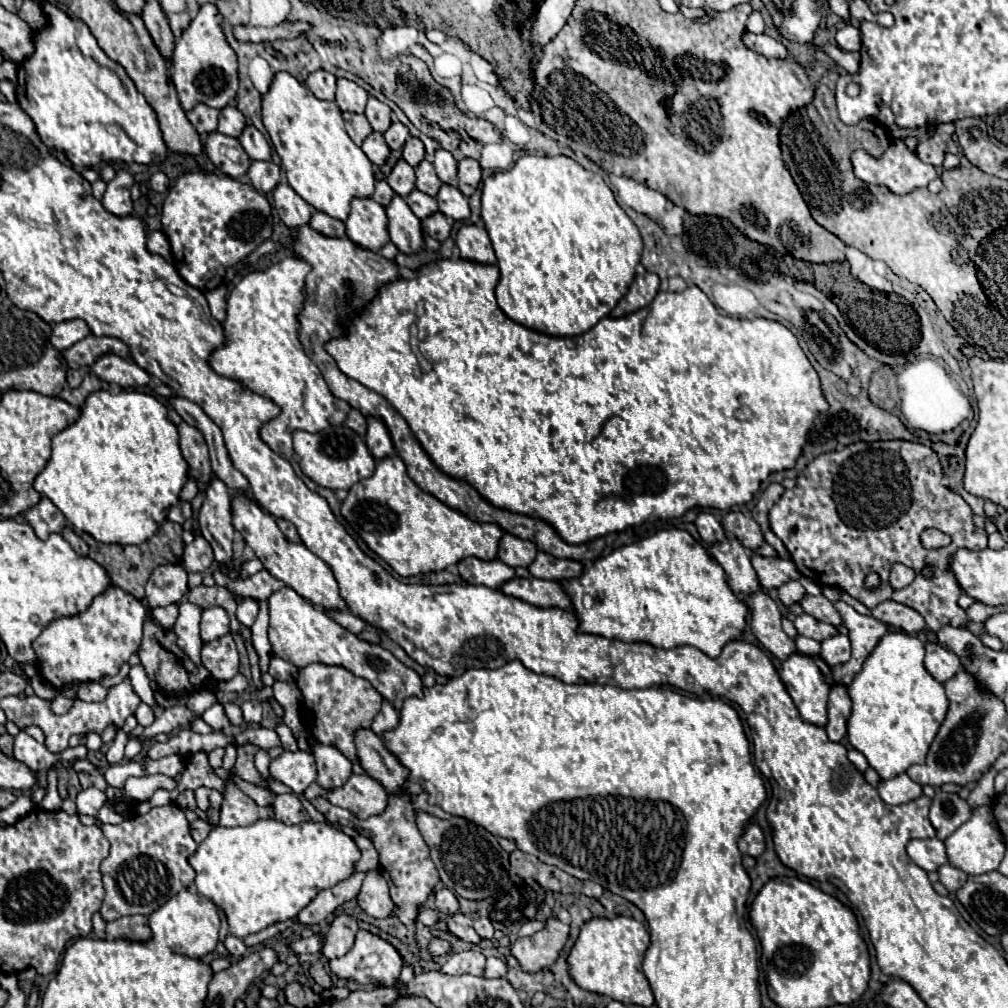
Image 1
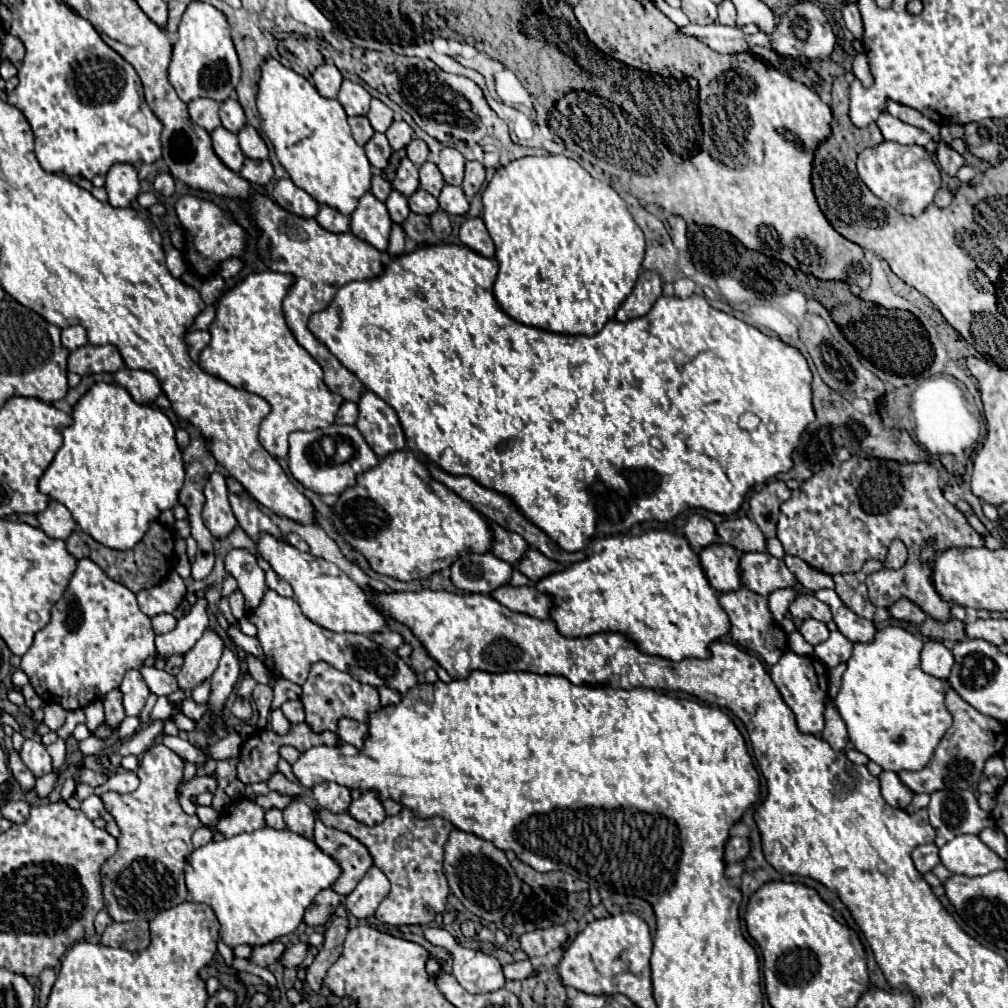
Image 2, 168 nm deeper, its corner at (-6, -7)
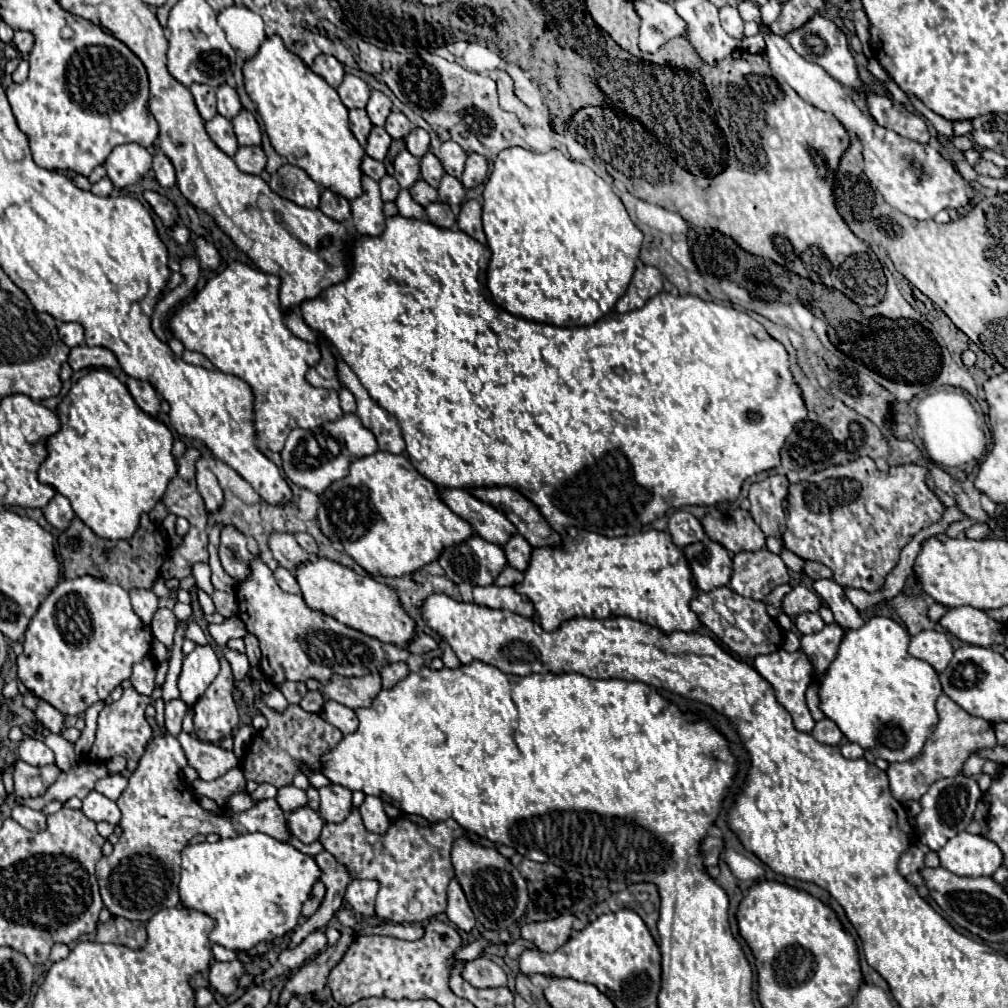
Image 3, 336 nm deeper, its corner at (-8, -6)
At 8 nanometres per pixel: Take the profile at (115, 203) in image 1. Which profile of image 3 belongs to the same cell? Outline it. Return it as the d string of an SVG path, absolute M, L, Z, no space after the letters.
M121 144L113 148L105 162L105 168L115 190L123 190L149 172L151 154L139 144Z

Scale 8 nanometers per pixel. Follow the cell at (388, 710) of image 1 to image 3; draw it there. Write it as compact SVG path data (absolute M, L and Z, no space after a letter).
M399 662L399 664L389 664L381 670L381 684L385 690L391 690L393 686L397 686L397 682L403 682L407 678L409 670L407 664Z

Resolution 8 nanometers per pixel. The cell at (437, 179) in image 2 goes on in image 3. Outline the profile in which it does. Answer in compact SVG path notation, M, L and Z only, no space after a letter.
M427 152L425 156L423 156L423 160L421 160L421 178L429 184L429 186L433 186L433 188L439 188L439 182L441 182L441 178L443 178L443 166L441 166L441 162L431 154L431 152Z

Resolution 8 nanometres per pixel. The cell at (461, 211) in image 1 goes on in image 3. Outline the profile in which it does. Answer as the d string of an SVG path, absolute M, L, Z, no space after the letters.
M445 174L443 180L441 180L441 186L439 186L439 200L445 202L445 204L449 204L449 206L463 204L463 200L465 200L465 188L463 188L463 184L457 178Z

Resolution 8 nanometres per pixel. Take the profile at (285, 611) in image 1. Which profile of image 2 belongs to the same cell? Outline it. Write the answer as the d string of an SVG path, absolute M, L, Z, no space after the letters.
M273 589L265 591L259 607L249 613L249 621L259 631L257 639L265 653L265 667L277 679L289 679L297 685L303 685L311 665L317 661L325 661L339 671L353 671L353 677L361 683L371 683L373 687L387 685L401 695L417 683L417 675L413 673L413 669L395 651L377 645L367 635L333 633L315 625L301 613L295 599L281 597Z

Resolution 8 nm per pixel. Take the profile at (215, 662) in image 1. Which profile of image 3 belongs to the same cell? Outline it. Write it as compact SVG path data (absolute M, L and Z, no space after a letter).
M221 656L221 672L195 702L195 734L199 740L221 742L239 724L237 704L233 700L233 676L225 656Z

